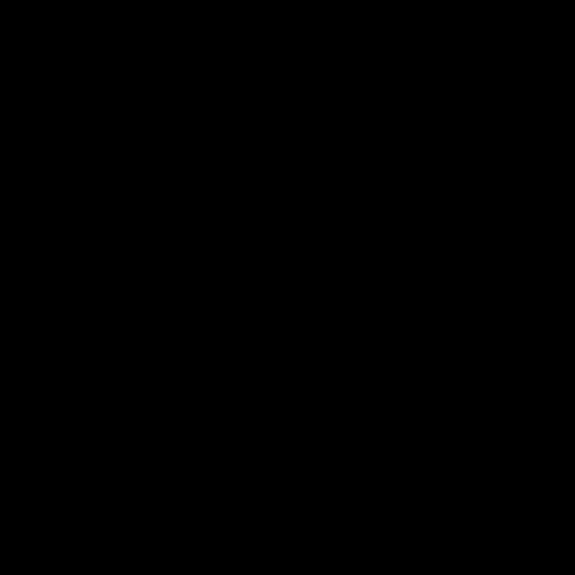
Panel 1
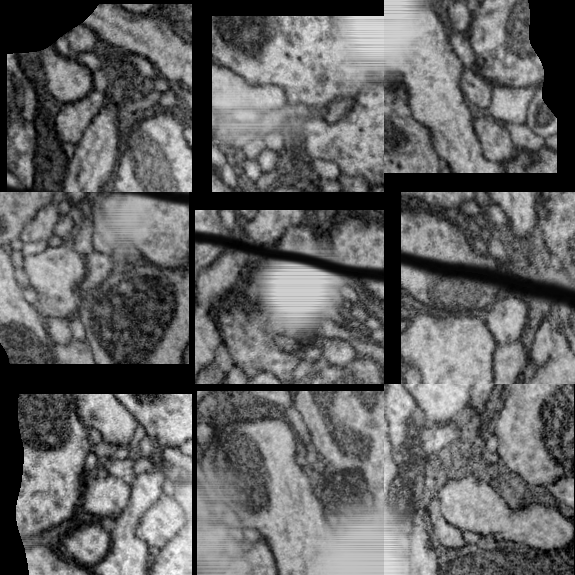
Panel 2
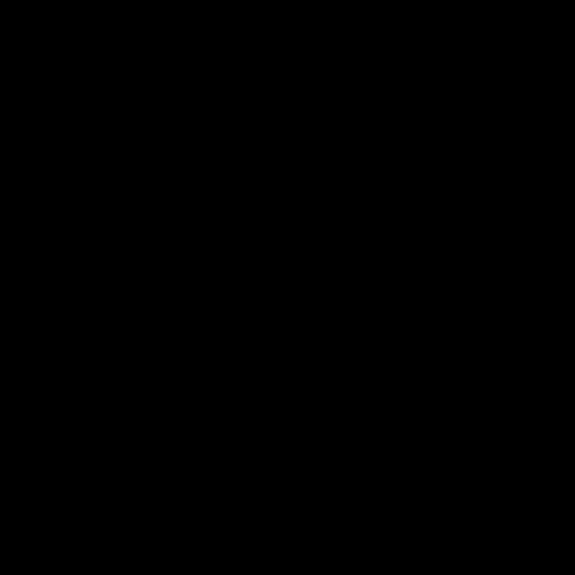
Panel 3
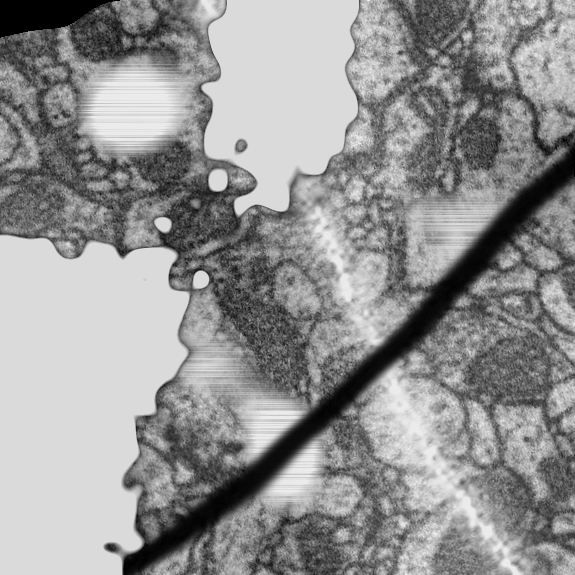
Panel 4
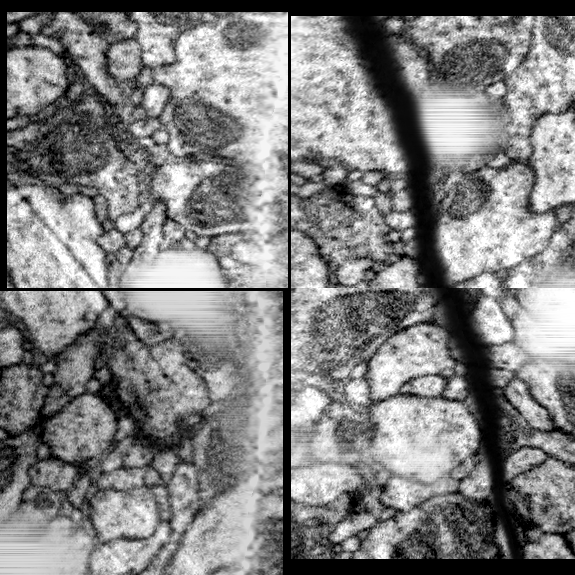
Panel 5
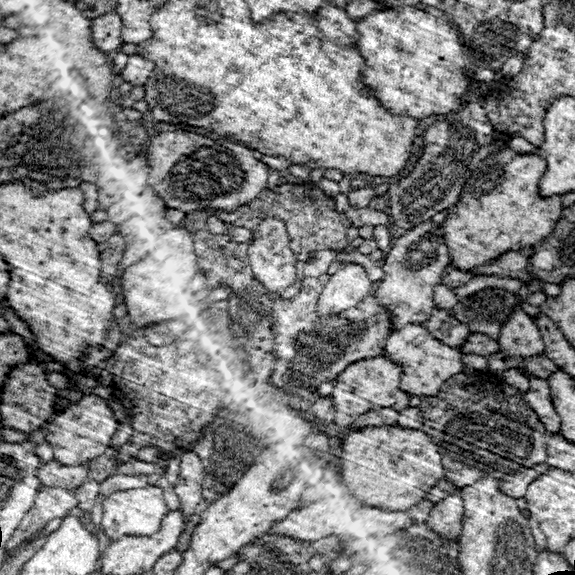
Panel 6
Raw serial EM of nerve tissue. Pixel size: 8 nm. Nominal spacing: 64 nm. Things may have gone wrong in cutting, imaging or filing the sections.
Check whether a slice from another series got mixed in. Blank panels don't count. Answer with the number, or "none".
2

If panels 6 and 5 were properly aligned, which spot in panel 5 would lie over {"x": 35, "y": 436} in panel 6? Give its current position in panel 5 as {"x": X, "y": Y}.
{"x": 29, "y": 439}

